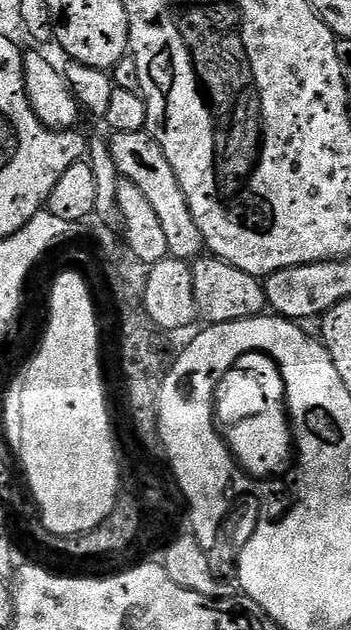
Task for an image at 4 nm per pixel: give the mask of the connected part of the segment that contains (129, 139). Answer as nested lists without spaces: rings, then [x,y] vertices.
[[[148,129],[126,134],[112,135],[109,151],[117,165],[118,175],[125,182],[135,184],[151,203],[159,224],[163,227],[167,239],[169,257],[178,258],[187,263],[202,257],[205,241],[199,232],[199,224],[195,224],[195,216],[191,216],[191,208],[187,204],[187,196],[183,196],[183,188],[179,188],[179,180],[175,180],[175,172],[171,168],[167,156],[163,156],[163,148],[149,135]]]

